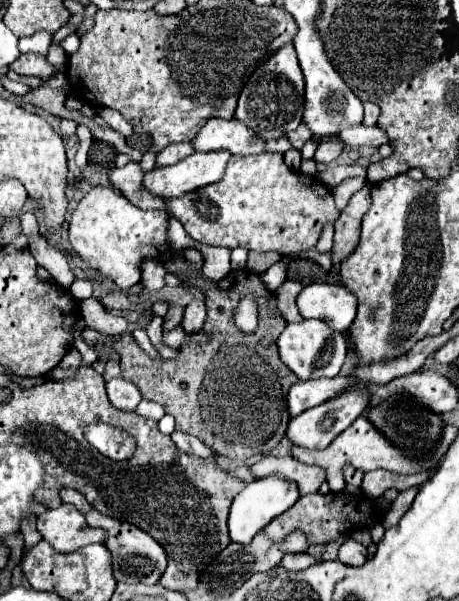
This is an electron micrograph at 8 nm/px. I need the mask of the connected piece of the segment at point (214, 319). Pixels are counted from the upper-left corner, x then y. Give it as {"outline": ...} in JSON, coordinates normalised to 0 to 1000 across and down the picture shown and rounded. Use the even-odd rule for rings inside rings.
{"outline":[[[379,424],[357,444],[379,458],[410,454],[414,471],[444,484],[453,531],[440,551],[453,554],[458,567],[449,574],[405,571],[383,597],[336,601],[301,577],[288,557],[270,554],[240,571],[261,591],[261,627],[288,634],[314,664],[349,671],[383,697],[388,717],[431,727],[475,757],[519,767],[593,750],[619,727],[632,700],[627,647],[654,634],[606,591],[601,564],[619,551],[623,534],[601,511],[601,494],[571,471],[566,458],[549,451],[505,451],[484,468],[458,471],[392,424]],[[540,491],[562,504],[562,544],[553,554],[532,554],[510,537],[510,517]]]}

